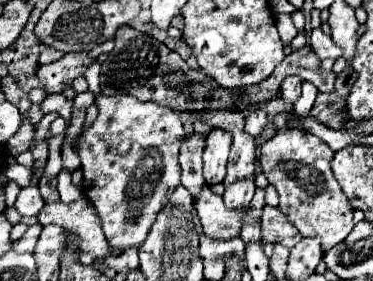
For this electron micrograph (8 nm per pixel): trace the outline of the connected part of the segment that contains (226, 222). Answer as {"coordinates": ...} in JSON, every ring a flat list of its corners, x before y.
{"coordinates":[[202,187,202,191,194,197,194,205,208,237,232,239,240,235,246,213,232,213,232,209,226,209,222,197,212,193,210,187]]}

